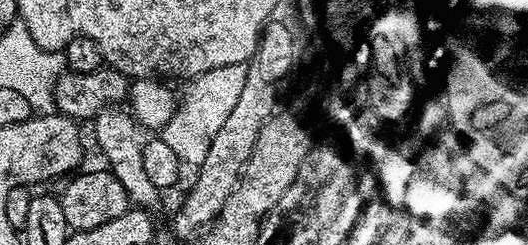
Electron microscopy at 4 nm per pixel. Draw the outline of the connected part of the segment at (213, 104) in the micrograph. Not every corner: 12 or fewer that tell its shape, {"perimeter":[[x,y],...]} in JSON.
{"perimeter":[[247,63],[190,79],[161,136],[197,168],[245,88]]}

